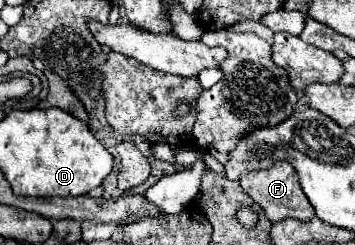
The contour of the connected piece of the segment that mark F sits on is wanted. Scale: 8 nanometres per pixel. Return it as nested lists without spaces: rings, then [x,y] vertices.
[[[278,161],[270,169],[246,173],[246,175],[242,175],[240,185],[242,185],[244,193],[254,197],[254,201],[262,205],[266,217],[272,223],[286,219],[286,217],[294,217],[300,221],[310,221],[314,217],[314,209],[310,207],[310,201],[306,199],[306,195],[302,195],[302,187],[298,183],[298,173],[294,171],[294,167],[290,167],[290,163]]]

